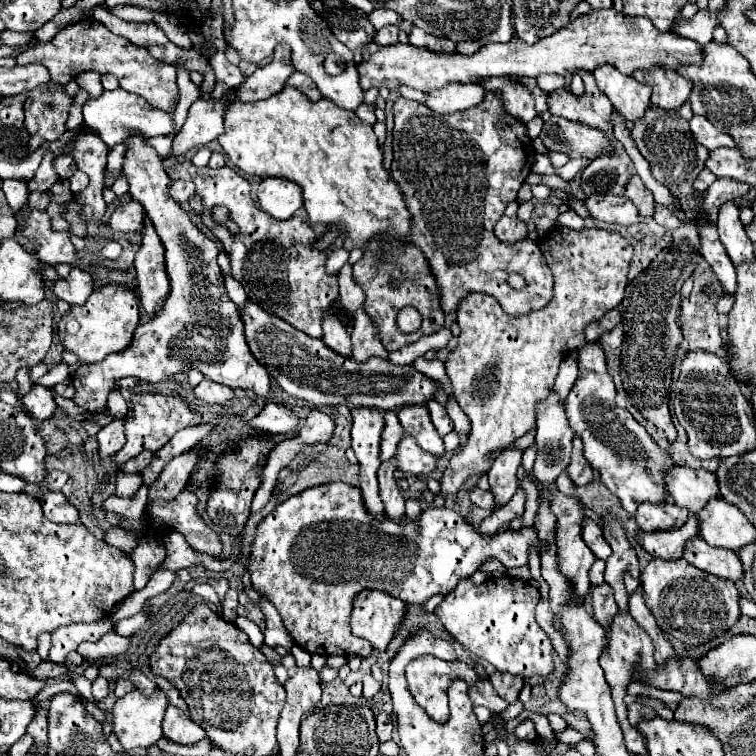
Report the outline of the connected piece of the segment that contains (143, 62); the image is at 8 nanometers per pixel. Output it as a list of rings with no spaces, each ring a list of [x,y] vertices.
[[[95,19],[67,25],[49,43],[39,43],[37,47],[27,49],[19,55],[18,65],[31,65],[31,63],[45,65],[51,73],[51,79],[63,85],[73,81],[83,71],[97,71],[101,75],[111,73],[119,79],[121,89],[145,97],[149,105],[163,111],[177,107],[179,89],[175,85],[175,67],[157,61],[155,57],[145,53],[145,49],[135,47],[129,39],[113,35],[109,29],[105,29],[105,25],[101,25]]]

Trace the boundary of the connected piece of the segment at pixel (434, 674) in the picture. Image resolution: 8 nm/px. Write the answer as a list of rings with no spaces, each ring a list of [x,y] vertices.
[[[429,655],[411,661],[411,663],[407,665],[407,669],[405,669],[405,675],[407,675],[409,691],[411,691],[411,695],[415,697],[417,705],[421,705],[421,707],[425,709],[425,713],[427,713],[433,721],[437,721],[437,723],[445,723],[445,721],[449,719],[449,707],[447,707],[449,697],[447,697],[447,691],[449,691],[451,683],[453,683],[455,679],[463,679],[463,681],[467,681],[469,685],[477,683],[477,673],[473,671],[471,665],[467,665],[467,663],[459,661],[459,659],[455,659],[455,661],[441,661],[441,659],[437,659],[437,657],[429,657]]]

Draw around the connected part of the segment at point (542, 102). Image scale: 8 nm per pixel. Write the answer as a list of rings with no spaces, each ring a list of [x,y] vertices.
[[[519,79],[519,81],[529,85],[531,93],[533,93],[533,97],[535,97],[535,109],[537,109],[539,115],[543,115],[543,113],[547,111],[547,93],[541,91],[541,89],[535,85],[535,79]]]

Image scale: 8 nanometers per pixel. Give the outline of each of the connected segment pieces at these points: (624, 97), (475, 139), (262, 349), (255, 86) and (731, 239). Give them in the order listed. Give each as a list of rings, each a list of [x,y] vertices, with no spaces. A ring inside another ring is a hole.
[[[601,65],[593,71],[597,87],[605,97],[609,97],[613,109],[625,117],[625,121],[635,123],[641,117],[645,117],[645,111],[649,109],[651,89],[637,83],[633,77],[623,75],[611,65]]]
[[[487,91],[483,103],[477,107],[469,107],[465,111],[457,111],[451,115],[433,113],[427,105],[409,99],[397,99],[393,105],[395,127],[393,127],[393,165],[391,177],[403,191],[405,205],[411,213],[413,221],[413,237],[411,243],[417,245],[429,259],[429,265],[437,277],[441,305],[443,311],[455,311],[461,299],[469,293],[487,293],[493,295],[501,307],[511,315],[525,315],[529,311],[543,309],[553,297],[553,277],[541,255],[541,249],[535,241],[523,239],[517,243],[501,243],[493,227],[503,215],[509,201],[517,199],[517,191],[527,179],[533,161],[535,149],[531,139],[527,137],[525,125],[511,117],[499,99],[499,95]],[[511,273],[519,273],[527,287],[513,289],[507,283]]]
[[[247,301],[243,307],[239,307],[241,319],[245,323],[245,339],[253,353],[253,357],[267,369],[267,373],[291,395],[307,399],[313,405],[353,405],[353,407],[375,407],[381,411],[397,411],[405,405],[421,405],[423,401],[431,399],[435,395],[435,383],[421,375],[413,365],[399,367],[389,361],[383,361],[379,357],[371,357],[365,363],[357,363],[355,359],[345,359],[331,351],[321,339],[313,339],[299,329],[293,329],[287,321],[281,321],[279,317],[273,317],[273,313],[261,309],[257,303]]]
[[[271,61],[265,67],[257,69],[251,77],[247,77],[243,85],[239,85],[235,99],[239,99],[239,101],[257,101],[257,99],[271,97],[271,95],[283,91],[285,81],[289,79],[289,75],[293,71],[295,69],[289,63]]]
[[[733,201],[721,205],[717,219],[717,233],[727,249],[727,255],[735,265],[753,259],[753,243],[749,241],[743,223],[739,221],[739,209],[737,205],[733,205]]]

